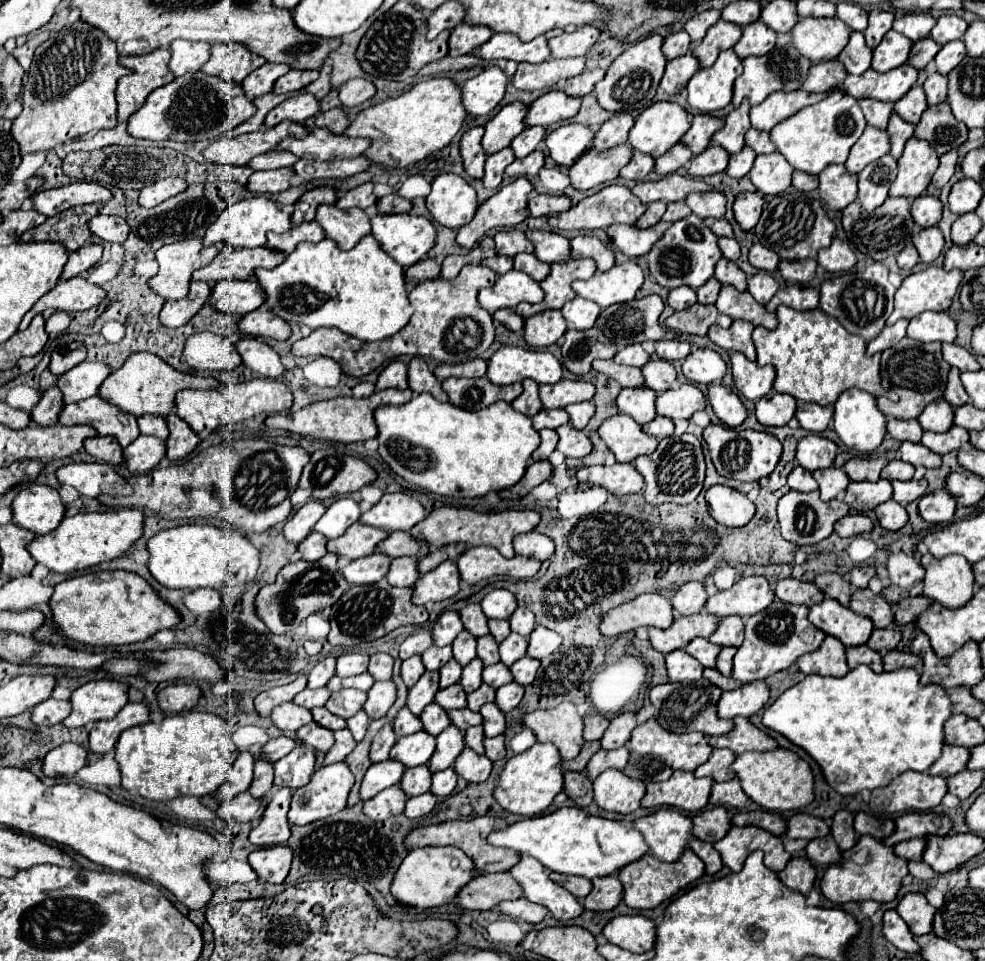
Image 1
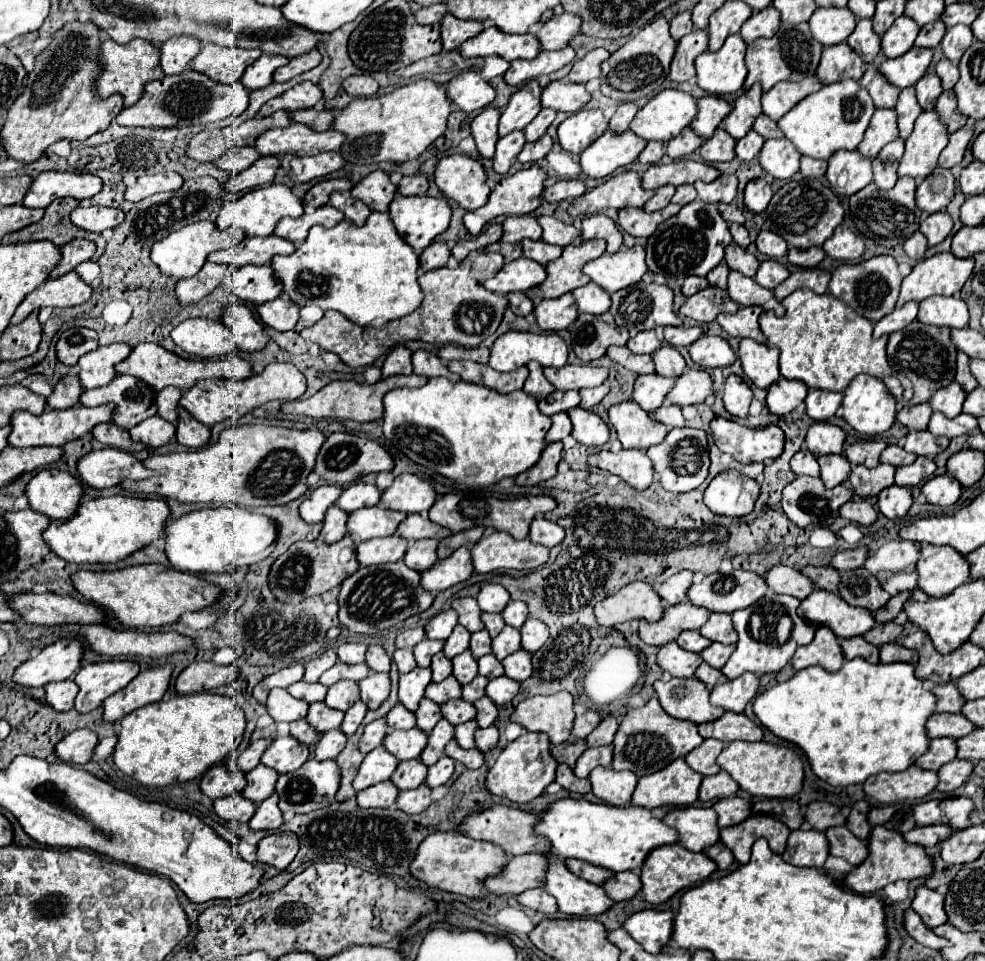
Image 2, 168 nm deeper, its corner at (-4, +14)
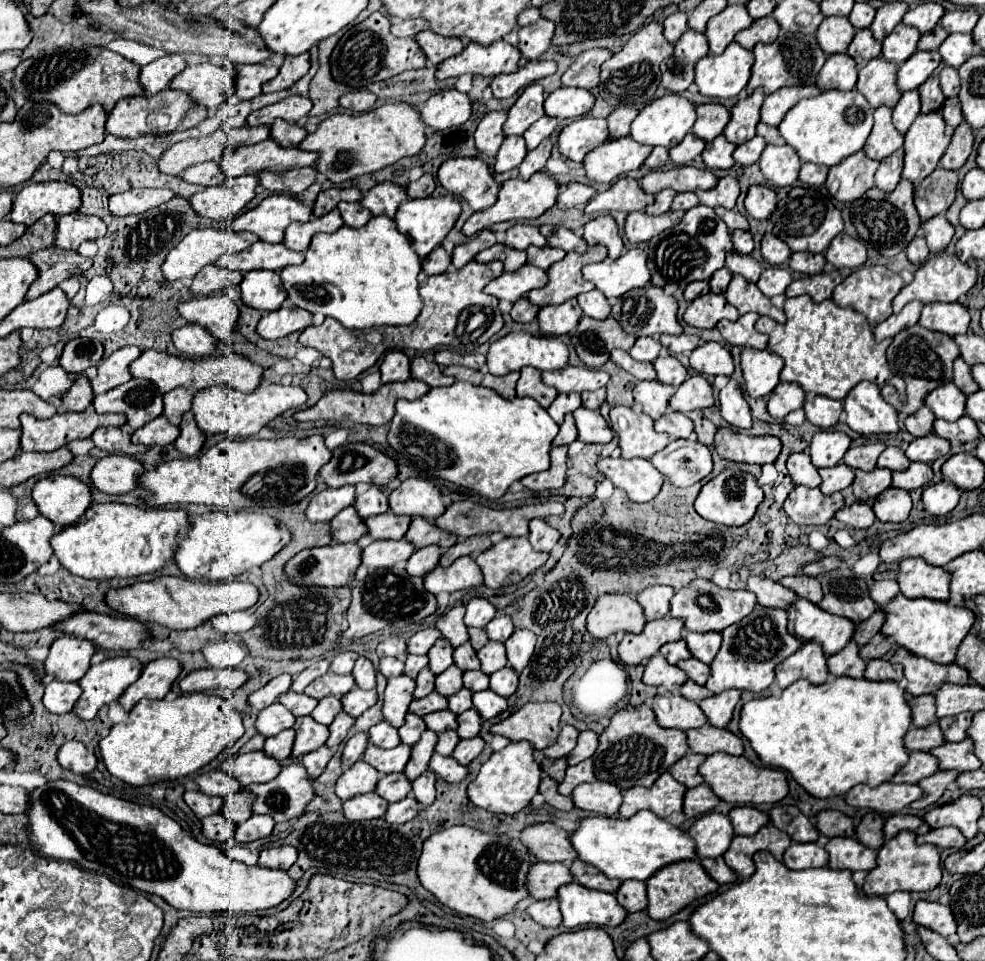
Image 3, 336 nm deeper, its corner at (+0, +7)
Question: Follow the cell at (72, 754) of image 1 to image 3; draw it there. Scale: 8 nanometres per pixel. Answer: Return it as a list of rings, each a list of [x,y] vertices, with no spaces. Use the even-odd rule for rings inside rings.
[[[67,742],[59,748],[57,760],[63,768],[75,774],[89,774],[97,766],[97,756],[81,742]]]

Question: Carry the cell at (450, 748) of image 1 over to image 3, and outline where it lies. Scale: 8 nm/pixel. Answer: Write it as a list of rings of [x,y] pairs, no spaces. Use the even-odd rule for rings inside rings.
[[[425,730],[421,740],[413,746],[411,760],[407,762],[407,766],[403,770],[409,780],[415,780],[417,776],[421,776],[429,768],[429,760],[435,752],[435,740],[437,740],[437,734],[431,730]]]

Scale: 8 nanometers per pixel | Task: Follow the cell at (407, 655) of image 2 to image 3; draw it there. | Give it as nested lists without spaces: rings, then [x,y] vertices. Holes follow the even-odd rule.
[[[381,658],[379,672],[385,674],[387,678],[393,678],[393,676],[401,676],[403,668],[405,668],[405,662],[401,662],[399,658]]]

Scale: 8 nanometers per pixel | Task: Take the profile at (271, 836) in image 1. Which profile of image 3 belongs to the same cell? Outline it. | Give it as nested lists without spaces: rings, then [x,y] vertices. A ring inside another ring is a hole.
[[[253,814],[247,822],[237,826],[237,832],[235,832],[233,838],[239,844],[247,844],[247,842],[253,842],[253,840],[269,836],[273,832],[273,826],[275,826],[275,822],[271,820],[271,816],[267,816],[267,814]]]

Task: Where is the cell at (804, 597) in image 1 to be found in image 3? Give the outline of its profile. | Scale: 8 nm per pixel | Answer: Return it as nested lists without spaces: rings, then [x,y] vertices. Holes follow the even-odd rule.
[[[751,576],[747,580],[747,590],[755,592],[757,604],[765,608],[785,608],[787,610],[797,600],[797,596],[789,588],[783,588],[783,584],[769,580],[769,578],[761,578],[761,576]]]

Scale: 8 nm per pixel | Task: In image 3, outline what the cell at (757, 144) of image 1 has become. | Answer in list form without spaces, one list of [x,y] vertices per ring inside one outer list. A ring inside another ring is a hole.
[[[759,122],[757,124],[757,134],[763,136],[767,144],[785,144],[785,140],[781,138],[781,134],[779,134],[779,130],[775,126],[769,126],[769,124]]]

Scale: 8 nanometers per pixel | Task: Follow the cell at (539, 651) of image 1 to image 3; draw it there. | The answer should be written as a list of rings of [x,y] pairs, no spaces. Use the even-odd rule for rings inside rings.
[[[515,630],[511,638],[505,642],[509,666],[521,672],[535,650],[535,634],[531,630]]]

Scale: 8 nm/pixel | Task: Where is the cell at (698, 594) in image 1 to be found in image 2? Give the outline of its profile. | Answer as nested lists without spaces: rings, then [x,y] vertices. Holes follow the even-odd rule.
[[[679,571],[673,577],[669,577],[665,583],[661,583],[657,587],[657,593],[667,605],[677,605],[677,603],[687,601],[685,593],[687,593],[691,583],[693,583],[693,573],[691,571]]]

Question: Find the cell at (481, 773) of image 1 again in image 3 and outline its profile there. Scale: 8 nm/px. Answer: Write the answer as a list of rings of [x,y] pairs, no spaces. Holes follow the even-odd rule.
[[[433,754],[429,768],[431,768],[439,778],[443,778],[443,780],[447,780],[447,782],[461,782],[461,780],[465,780],[465,778],[469,776],[467,766],[459,764],[459,762],[457,762],[455,758],[451,758],[451,756]]]

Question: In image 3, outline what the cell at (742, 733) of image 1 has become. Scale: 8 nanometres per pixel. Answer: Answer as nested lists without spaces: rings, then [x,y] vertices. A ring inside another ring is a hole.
[[[705,724],[697,730],[687,732],[689,748],[697,754],[715,754],[715,752],[727,752],[733,756],[743,754],[743,740],[729,732],[727,728],[713,728],[713,724]]]

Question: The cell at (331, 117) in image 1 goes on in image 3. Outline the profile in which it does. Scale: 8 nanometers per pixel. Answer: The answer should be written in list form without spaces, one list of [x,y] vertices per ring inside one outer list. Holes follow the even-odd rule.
[[[275,120],[271,124],[271,138],[275,138],[279,144],[285,146],[291,144],[291,146],[299,146],[305,138],[307,138],[307,130],[295,122],[287,122],[287,120]]]

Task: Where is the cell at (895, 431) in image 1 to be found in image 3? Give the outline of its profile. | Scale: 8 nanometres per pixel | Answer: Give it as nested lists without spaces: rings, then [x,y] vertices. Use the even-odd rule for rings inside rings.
[[[923,406],[915,414],[907,416],[905,430],[909,434],[913,434],[913,436],[927,436],[931,432],[931,428],[933,428],[933,420],[935,420],[933,412],[927,406]]]

